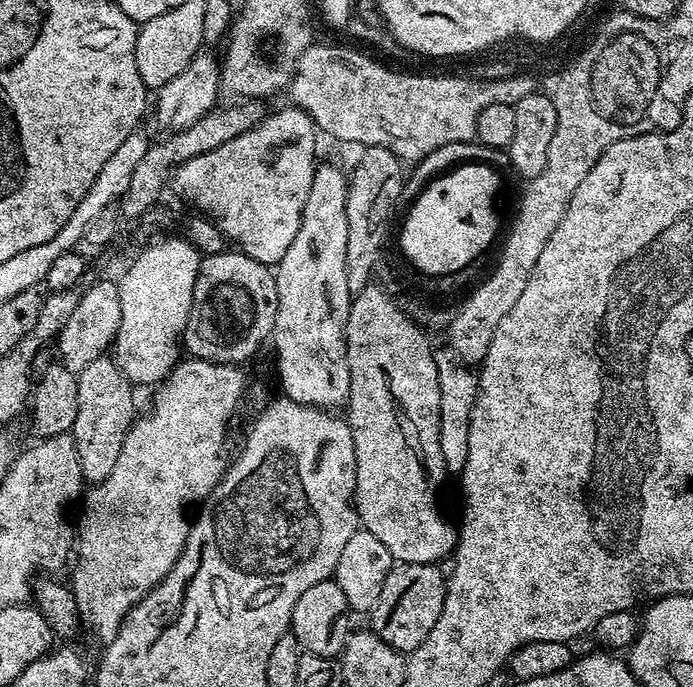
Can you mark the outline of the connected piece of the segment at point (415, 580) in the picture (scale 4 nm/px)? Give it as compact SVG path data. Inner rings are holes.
M396 562L390 574L386 574L386 582L382 582L382 594L378 594L378 602L370 613L370 628L378 638L382 638L382 642L401 654L411 654L418 646L422 646L422 642L426 642L426 634L434 630L434 622L438 622L438 614L442 614L446 576L440 570L434 564Z

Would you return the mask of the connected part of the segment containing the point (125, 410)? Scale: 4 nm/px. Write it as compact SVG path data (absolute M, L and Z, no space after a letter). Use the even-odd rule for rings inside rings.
M108 354L90 362L90 366L79 372L76 381L78 382L78 418L74 418L70 435L78 450L83 479L95 482L106 478L106 474L114 470L114 462L122 450L124 435L134 423L134 417L137 415L136 404L132 401L134 388L117 366L115 359Z

